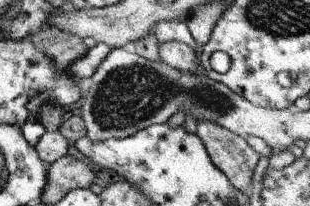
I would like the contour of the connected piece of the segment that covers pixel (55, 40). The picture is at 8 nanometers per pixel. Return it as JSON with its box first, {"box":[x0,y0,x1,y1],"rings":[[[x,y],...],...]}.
{"box":[28,26,88,71],"rings":[[[53,26],[32,33],[28,40],[35,49],[47,55],[59,67],[59,71],[67,68],[72,61],[83,57],[88,50],[80,37],[65,33]]]}

